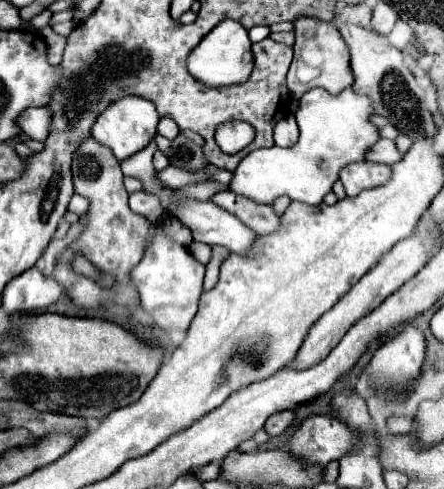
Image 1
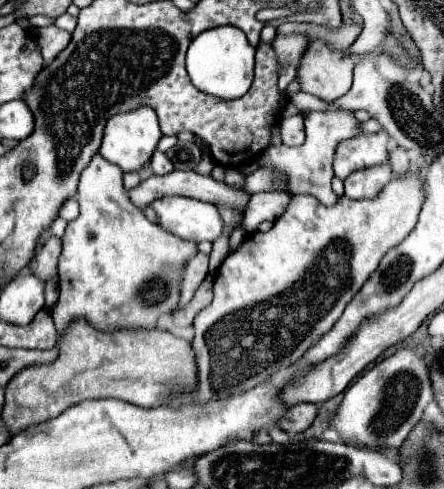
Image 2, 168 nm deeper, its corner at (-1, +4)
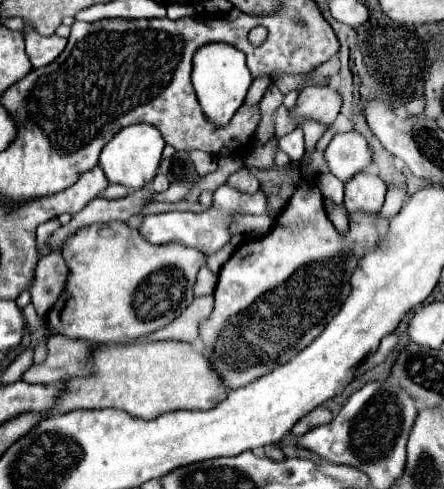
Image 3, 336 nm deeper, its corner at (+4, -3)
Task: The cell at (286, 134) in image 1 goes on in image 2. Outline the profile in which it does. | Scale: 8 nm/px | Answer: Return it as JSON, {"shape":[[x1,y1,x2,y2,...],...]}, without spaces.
{"shape":[[292,115,292,117,286,117,282,119,280,123,280,137,282,137,282,143,284,145,302,145,304,141,304,121,302,121,302,115]]}

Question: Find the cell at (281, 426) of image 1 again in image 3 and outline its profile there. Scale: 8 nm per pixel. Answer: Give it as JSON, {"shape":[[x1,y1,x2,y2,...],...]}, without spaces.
{"shape":[[319,406,319,408,311,410,307,416,303,416,303,418,293,426,291,434,293,434,293,436,301,436,301,434,309,432,311,428,317,428,317,426,321,426,321,424,327,424,329,420,333,420,331,410,327,410,327,408]]}

